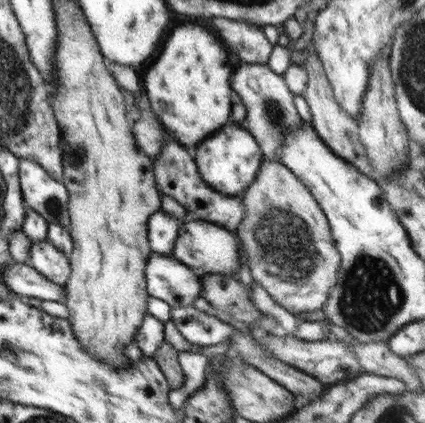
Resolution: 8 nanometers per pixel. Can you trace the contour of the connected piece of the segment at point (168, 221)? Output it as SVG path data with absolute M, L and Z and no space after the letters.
M162 209L153 213L148 221L148 240L152 251L162 256L171 256L180 224L180 220Z

